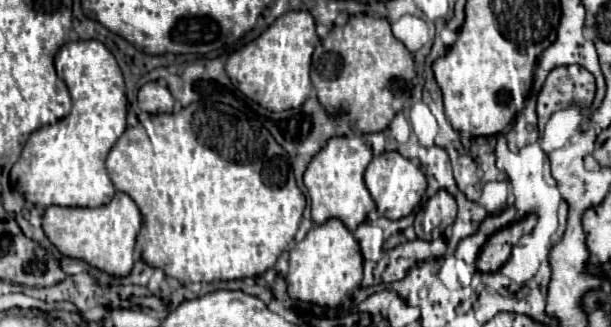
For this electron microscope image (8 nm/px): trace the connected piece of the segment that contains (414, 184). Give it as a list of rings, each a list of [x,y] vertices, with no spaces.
[[[384,152],[368,164],[366,170],[366,186],[376,202],[378,214],[388,220],[400,220],[414,212],[414,208],[422,202],[422,196],[426,192],[426,176],[418,166],[414,166],[408,158],[400,156],[398,152]]]

